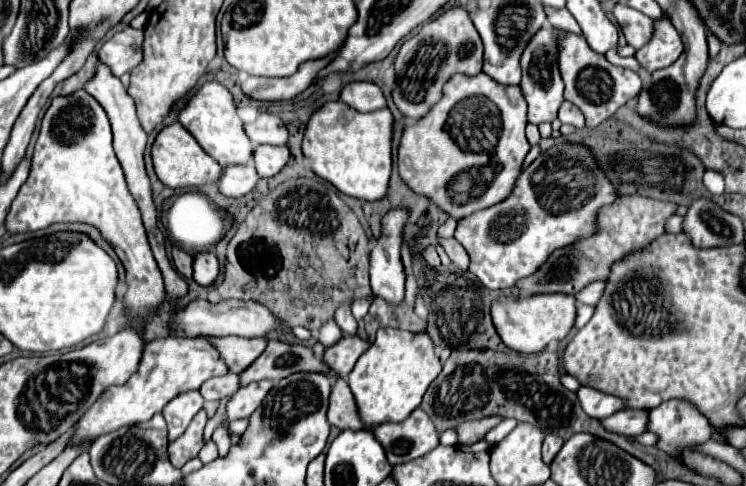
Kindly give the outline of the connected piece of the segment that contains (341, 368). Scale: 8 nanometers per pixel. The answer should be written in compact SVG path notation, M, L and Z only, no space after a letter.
M344 336L338 344L326 348L324 362L340 378L348 378L348 372L354 368L356 360L370 348L370 344L358 336Z

